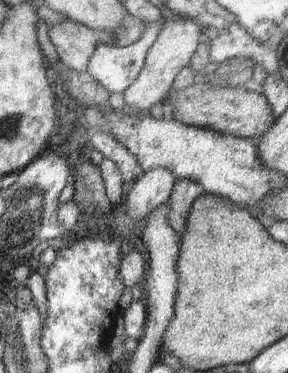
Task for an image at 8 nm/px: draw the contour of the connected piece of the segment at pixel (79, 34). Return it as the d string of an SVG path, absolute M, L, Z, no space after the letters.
M69 20L61 21L48 32L61 63L76 72L87 72L89 57L99 42L96 32L84 24Z

